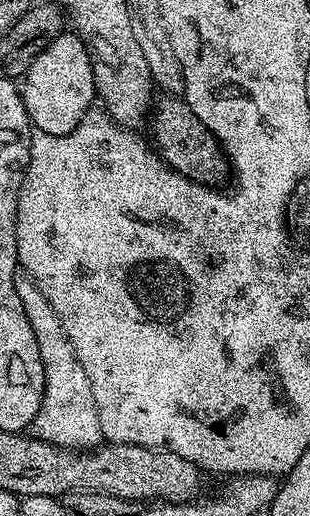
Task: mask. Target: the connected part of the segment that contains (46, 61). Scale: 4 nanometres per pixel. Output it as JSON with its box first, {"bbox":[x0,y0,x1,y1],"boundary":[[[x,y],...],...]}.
{"bbox":[22,31,97,135],"boundary":[[[65,31],[50,43],[50,47],[43,49],[22,78],[22,92],[28,117],[39,132],[50,135],[66,135],[70,131],[74,131],[76,124],[87,115],[97,100],[90,55],[83,43],[80,42],[79,37]]]}

